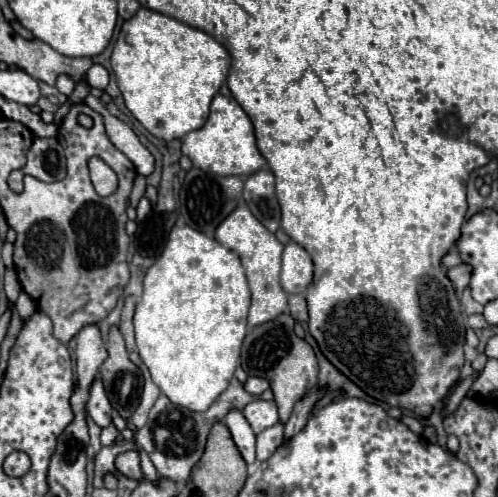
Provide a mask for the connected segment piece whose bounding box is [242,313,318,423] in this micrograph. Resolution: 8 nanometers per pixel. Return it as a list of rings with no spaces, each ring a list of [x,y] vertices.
[[[282,313],[270,323],[248,329],[242,345],[242,369],[248,375],[264,377],[270,381],[282,423],[288,421],[294,403],[318,383],[318,361],[314,349],[304,339],[296,337],[294,317],[290,313]]]

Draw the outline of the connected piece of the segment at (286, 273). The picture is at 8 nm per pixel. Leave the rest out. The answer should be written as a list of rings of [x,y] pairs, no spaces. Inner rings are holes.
[[[294,241],[284,247],[282,253],[282,275],[280,283],[286,293],[304,293],[306,287],[312,283],[314,265],[310,255]]]

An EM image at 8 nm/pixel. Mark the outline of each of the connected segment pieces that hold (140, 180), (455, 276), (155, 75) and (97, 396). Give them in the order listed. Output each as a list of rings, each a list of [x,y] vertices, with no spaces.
[[[138,175],[138,177],[134,179],[134,187],[132,187],[132,195],[130,195],[130,205],[132,205],[132,207],[138,205],[140,197],[144,195],[144,189],[146,189],[146,179],[144,179],[142,175]]]
[[[458,265],[458,267],[450,267],[450,269],[446,269],[446,277],[454,283],[454,287],[456,287],[456,295],[458,295],[458,297],[462,295],[464,287],[466,287],[468,281],[470,281],[470,271],[472,271],[470,265]]]
[[[142,7],[122,25],[110,64],[128,111],[154,137],[172,141],[206,123],[210,101],[226,81],[230,55],[208,33]]]
[[[96,379],[90,387],[90,399],[88,399],[88,415],[92,417],[92,421],[98,425],[98,427],[108,427],[112,423],[112,405],[104,393],[104,387],[102,387],[102,381]]]

